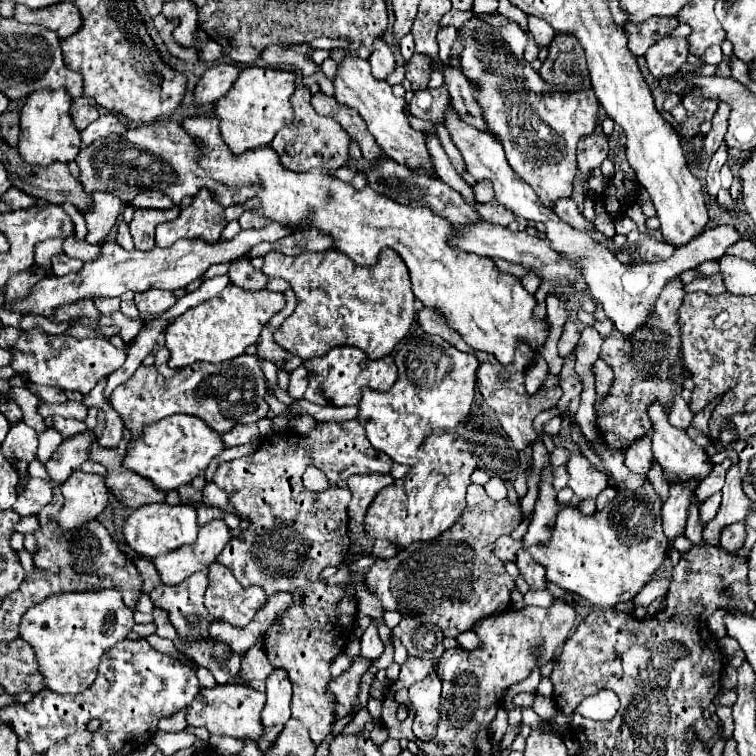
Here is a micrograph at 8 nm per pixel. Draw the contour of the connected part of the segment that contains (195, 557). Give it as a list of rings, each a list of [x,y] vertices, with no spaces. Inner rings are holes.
[[[214,519],[200,527],[196,543],[190,547],[180,547],[178,551],[170,551],[170,555],[158,555],[158,559],[154,559],[162,583],[178,585],[192,573],[206,569],[212,561],[216,561],[230,539],[230,527],[222,519]]]

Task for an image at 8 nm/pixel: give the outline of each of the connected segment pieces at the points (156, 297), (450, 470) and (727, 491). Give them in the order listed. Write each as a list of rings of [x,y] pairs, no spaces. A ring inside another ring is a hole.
[[[162,289],[142,291],[142,293],[136,293],[134,297],[134,305],[138,307],[138,311],[148,315],[162,315],[174,303],[176,303],[176,297],[172,295],[172,291],[162,291]]]
[[[440,431],[422,443],[418,457],[418,463],[410,469],[410,473],[390,487],[384,487],[368,507],[364,519],[366,537],[386,539],[392,545],[406,549],[412,543],[438,537],[448,527],[452,527],[464,511],[466,487],[470,485],[470,475],[478,465],[470,445],[458,433]]]
[[[732,465],[726,473],[726,485],[722,489],[722,505],[716,517],[704,529],[704,541],[708,545],[718,545],[718,531],[730,523],[744,521],[750,509],[750,499],[742,491],[742,475],[738,465]]]

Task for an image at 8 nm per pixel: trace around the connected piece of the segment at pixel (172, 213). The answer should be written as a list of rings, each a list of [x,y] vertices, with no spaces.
[[[178,207],[172,209],[136,209],[130,221],[130,233],[136,249],[150,251],[154,247],[154,229],[164,221],[174,221],[180,215]]]

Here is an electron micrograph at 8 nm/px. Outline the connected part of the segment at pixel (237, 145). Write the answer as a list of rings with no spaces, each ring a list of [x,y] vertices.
[[[246,67],[236,79],[234,87],[216,103],[216,115],[220,121],[220,133],[226,145],[234,155],[240,155],[248,149],[272,143],[274,135],[288,127],[294,119],[294,109],[290,107],[290,97],[296,89],[296,73],[280,69],[262,69]]]

